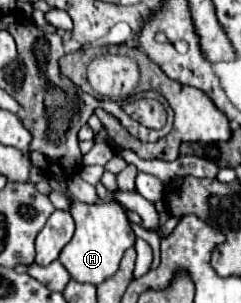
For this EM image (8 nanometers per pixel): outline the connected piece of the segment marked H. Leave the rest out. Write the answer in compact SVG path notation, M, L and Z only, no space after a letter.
M74 202L70 214L76 222L76 232L72 240L62 248L58 260L64 264L72 280L98 286L118 270L124 250L134 246L136 236L128 226L126 212L114 202L104 202L104 204Z

